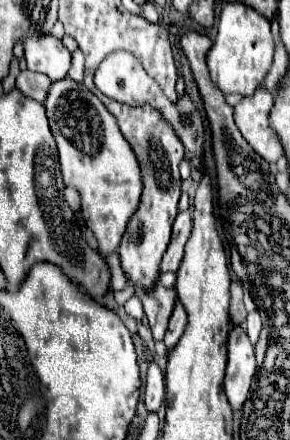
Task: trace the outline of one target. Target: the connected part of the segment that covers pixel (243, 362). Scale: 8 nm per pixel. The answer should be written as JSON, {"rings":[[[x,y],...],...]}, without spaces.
{"rings":[[[231,326],[227,350],[229,350],[229,362],[225,372],[225,394],[229,398],[231,408],[241,410],[245,400],[249,398],[251,380],[257,370],[253,346],[243,328]]]}

